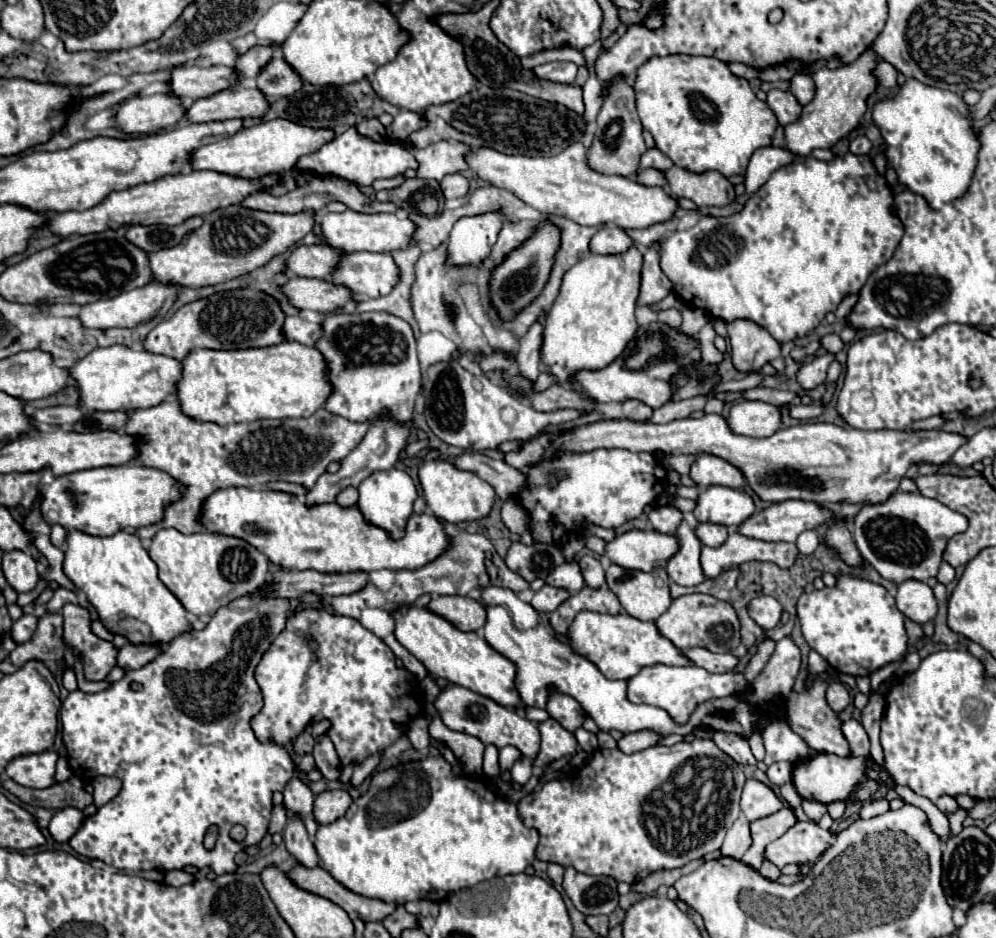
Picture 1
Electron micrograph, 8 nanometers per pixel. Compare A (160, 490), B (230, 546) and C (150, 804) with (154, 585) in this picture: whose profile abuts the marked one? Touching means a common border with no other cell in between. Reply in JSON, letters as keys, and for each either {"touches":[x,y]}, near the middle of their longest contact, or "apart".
{"A":{"touches":[100,535]},"B":{"touches":[163,582]},"C":{"touches":[175,637]}}

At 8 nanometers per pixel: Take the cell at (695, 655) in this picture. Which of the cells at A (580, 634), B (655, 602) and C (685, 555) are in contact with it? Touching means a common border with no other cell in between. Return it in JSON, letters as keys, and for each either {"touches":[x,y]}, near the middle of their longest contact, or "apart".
{"A":{"touches":[688,658]},"B":"apart","C":"apart"}

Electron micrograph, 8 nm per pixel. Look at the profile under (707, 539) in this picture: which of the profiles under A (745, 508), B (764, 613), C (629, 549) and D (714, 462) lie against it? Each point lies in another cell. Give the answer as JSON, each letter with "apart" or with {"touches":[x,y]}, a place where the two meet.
{"A":{"touches":[715,523]},"B":"apart","C":"apart","D":"apart"}

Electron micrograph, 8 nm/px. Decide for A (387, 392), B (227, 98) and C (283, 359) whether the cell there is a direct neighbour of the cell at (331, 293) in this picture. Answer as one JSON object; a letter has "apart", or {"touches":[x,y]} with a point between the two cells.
{"A":{"touches":[334,312]},"B":"apart","C":"apart"}

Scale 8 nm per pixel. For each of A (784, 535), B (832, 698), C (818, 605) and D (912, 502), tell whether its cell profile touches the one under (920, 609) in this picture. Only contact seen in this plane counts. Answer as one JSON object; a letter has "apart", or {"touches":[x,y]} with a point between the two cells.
{"A":"apart","B":"apart","C":{"touches":[897,607]},"D":{"touches":[912,579]}}

